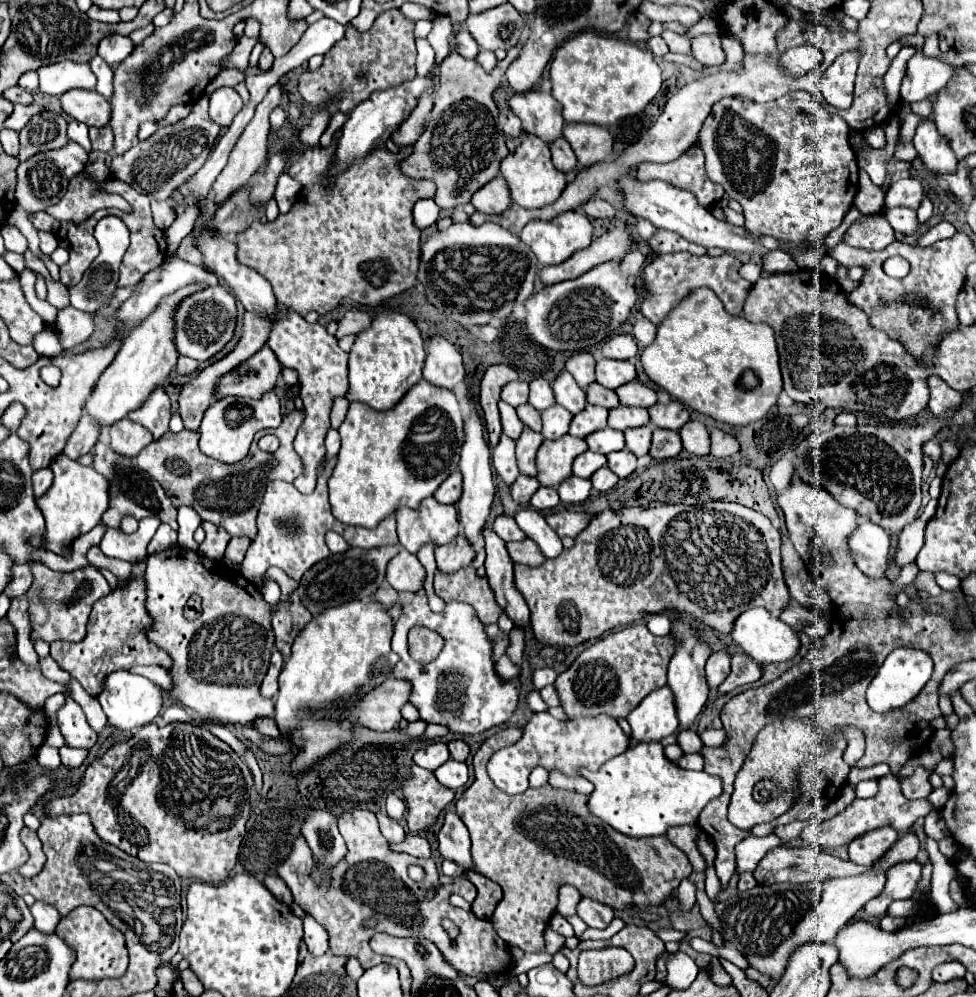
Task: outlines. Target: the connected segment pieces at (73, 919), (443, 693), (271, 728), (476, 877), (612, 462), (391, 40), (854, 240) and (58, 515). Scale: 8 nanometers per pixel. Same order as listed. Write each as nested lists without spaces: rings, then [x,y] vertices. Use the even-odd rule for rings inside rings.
[[[79,906],[69,912],[55,930],[77,954],[75,964],[71,966],[71,980],[101,980],[101,978],[119,978],[127,970],[127,948],[123,934],[117,932],[95,908]]]
[[[415,594],[415,598],[401,608],[401,616],[395,622],[393,650],[401,656],[393,668],[393,678],[411,684],[409,702],[419,710],[419,720],[427,724],[443,724],[449,728],[449,734],[481,734],[493,726],[505,724],[519,706],[521,690],[517,688],[517,682],[501,680],[495,672],[493,642],[485,632],[485,624],[465,602],[451,600],[435,614],[429,608],[427,596]],[[415,624],[429,626],[445,642],[441,654],[429,664],[419,664],[409,656],[407,632]]]
[[[259,720],[259,724],[255,724],[255,728],[265,734],[265,736],[271,736],[271,738],[282,738],[283,734],[279,732],[277,724],[273,720]]]
[[[465,872],[465,876],[467,876],[467,878],[475,884],[475,888],[477,888],[477,898],[475,898],[473,906],[471,906],[471,912],[473,912],[477,918],[481,918],[481,920],[491,920],[491,916],[493,916],[499,900],[503,898],[503,892],[501,892],[499,884],[487,880],[485,876],[481,876],[481,874],[477,874],[477,872]]]
[[[619,450],[619,452],[611,452],[607,454],[607,466],[619,476],[619,478],[627,478],[635,472],[637,468],[637,458],[629,452],[629,450]]]
[[[399,10],[379,14],[371,30],[365,34],[349,24],[345,36],[325,54],[323,64],[315,72],[305,70],[299,76],[299,92],[303,100],[315,108],[331,103],[337,104],[343,112],[351,112],[353,106],[363,102],[371,92],[413,80],[417,55],[413,30],[415,22],[405,18]]]
[[[865,216],[846,231],[843,241],[865,250],[881,251],[895,240],[893,228],[885,218]]]
[[[59,454],[51,462],[51,470],[55,480],[51,488],[37,500],[37,508],[45,516],[45,534],[31,536],[27,542],[33,548],[45,548],[57,556],[63,556],[65,548],[69,548],[79,534],[87,534],[101,522],[101,516],[109,504],[109,484],[107,478],[95,472],[93,466],[81,466],[65,454]]]

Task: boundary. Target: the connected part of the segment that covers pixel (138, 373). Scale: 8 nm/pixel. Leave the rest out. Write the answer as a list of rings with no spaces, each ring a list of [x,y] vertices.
[[[191,284],[191,286],[185,286],[177,292],[173,292],[171,296],[165,296],[159,302],[159,306],[139,326],[131,328],[131,332],[125,336],[119,354],[115,356],[111,366],[103,372],[103,376],[97,382],[95,392],[91,394],[91,398],[85,404],[85,412],[91,418],[95,418],[101,426],[111,426],[117,420],[125,418],[131,410],[139,408],[139,404],[143,404],[143,400],[147,400],[151,390],[155,390],[157,386],[161,386],[165,382],[165,378],[175,368],[177,358],[179,358],[179,350],[175,346],[175,312],[185,298],[189,298],[191,294],[195,294],[203,288],[207,288],[207,286]]]

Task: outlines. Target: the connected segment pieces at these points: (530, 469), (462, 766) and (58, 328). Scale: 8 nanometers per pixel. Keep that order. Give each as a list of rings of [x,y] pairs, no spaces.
[[[529,428],[523,430],[521,438],[517,440],[517,466],[521,474],[525,476],[537,476],[537,466],[535,466],[535,454],[539,446],[543,444],[543,434],[531,432]]]
[[[447,760],[443,766],[439,766],[435,770],[437,780],[447,786],[447,788],[461,788],[467,780],[469,780],[469,772],[467,772],[467,764],[465,762],[455,762],[455,760]]]
[[[67,306],[67,308],[59,310],[53,328],[55,328],[55,334],[61,342],[61,348],[69,350],[69,348],[81,344],[83,340],[87,340],[91,336],[93,316]]]

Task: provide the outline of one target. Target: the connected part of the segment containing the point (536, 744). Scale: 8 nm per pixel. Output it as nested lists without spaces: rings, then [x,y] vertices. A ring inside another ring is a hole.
[[[533,714],[529,724],[523,728],[523,738],[511,746],[495,752],[487,764],[489,776],[507,794],[521,794],[529,786],[529,774],[533,766],[543,766],[547,770],[559,768],[567,776],[577,776],[579,768],[587,768],[591,772],[599,770],[609,758],[625,752],[629,748],[629,740],[623,734],[617,720],[609,716],[593,716],[561,722],[551,714]]]

